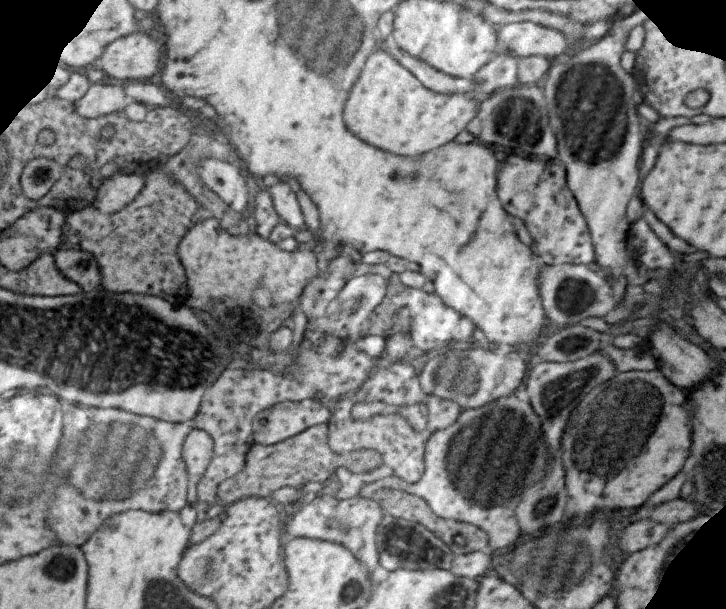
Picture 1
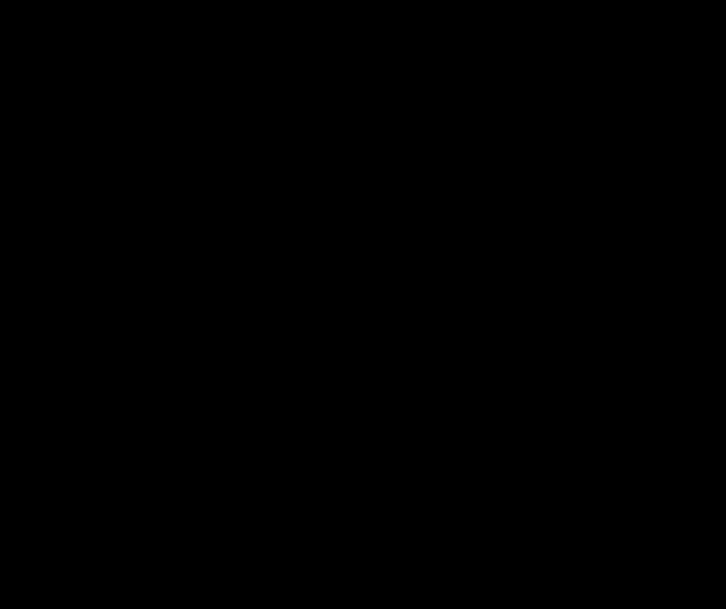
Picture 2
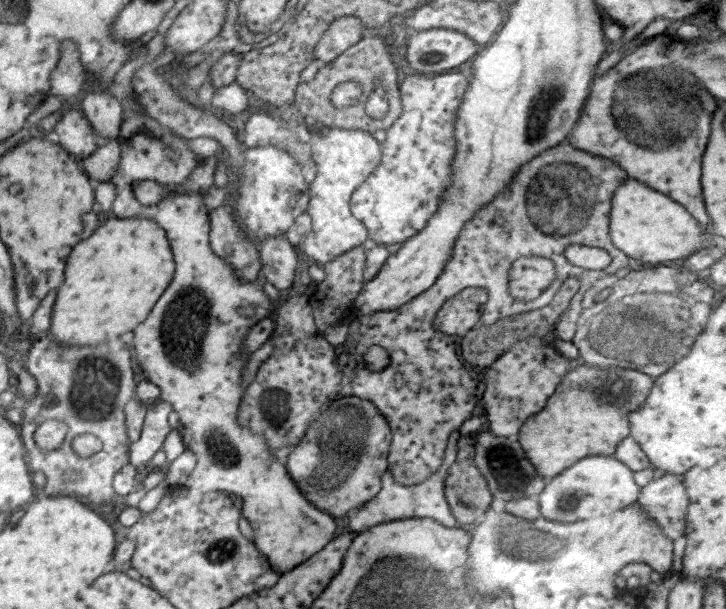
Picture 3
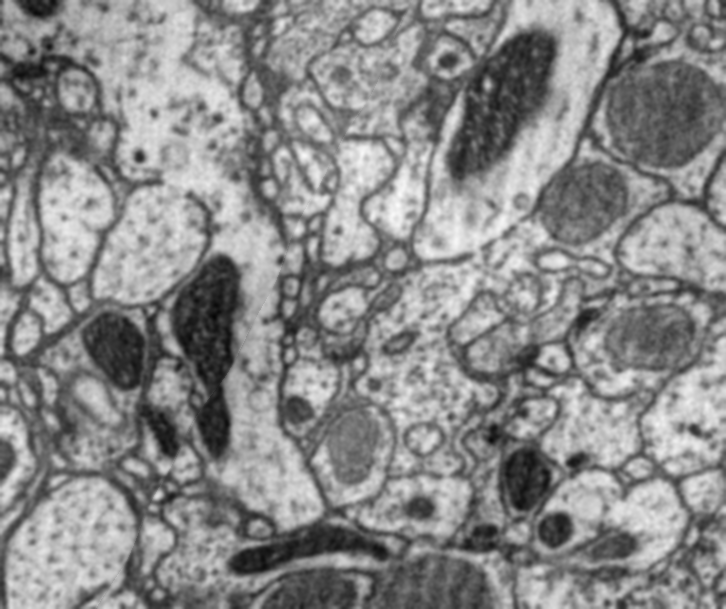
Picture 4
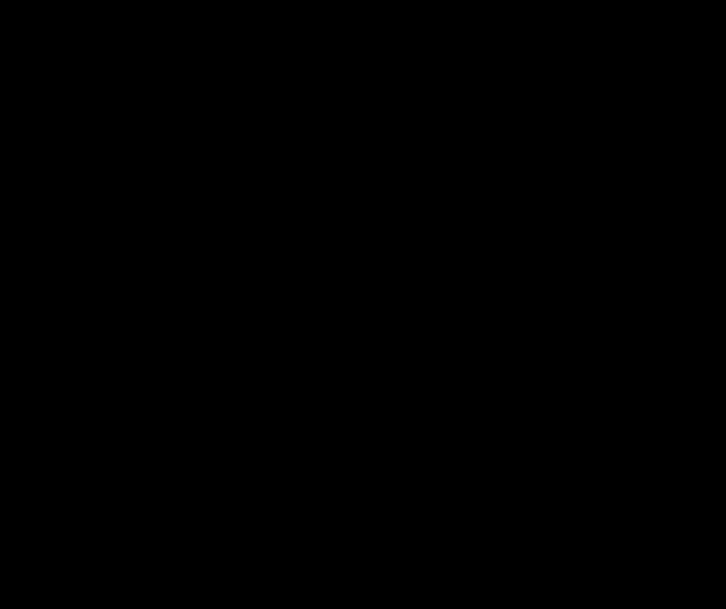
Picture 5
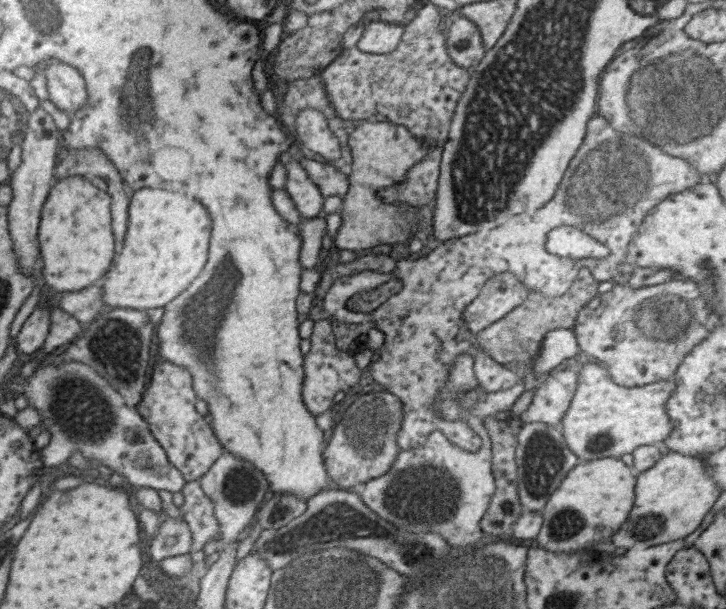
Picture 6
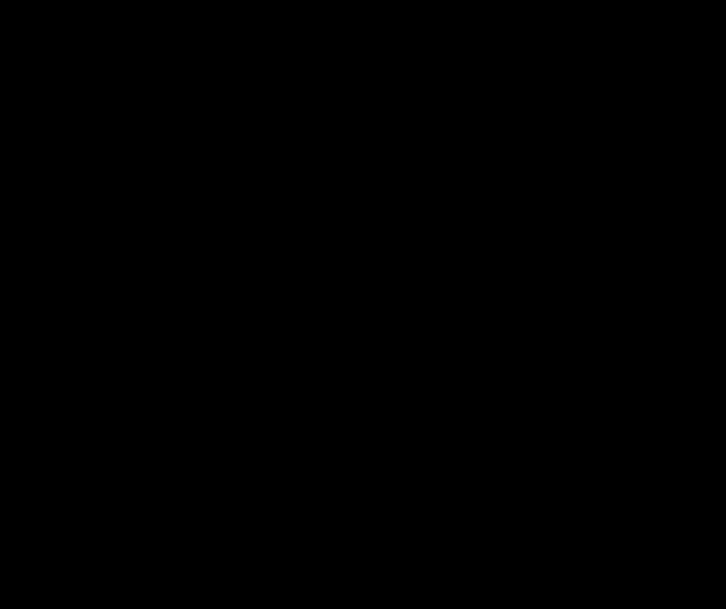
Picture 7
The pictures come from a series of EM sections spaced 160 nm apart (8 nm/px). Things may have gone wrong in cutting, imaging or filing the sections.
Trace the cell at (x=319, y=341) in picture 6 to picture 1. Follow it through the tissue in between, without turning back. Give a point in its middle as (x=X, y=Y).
(x=434, y=321)

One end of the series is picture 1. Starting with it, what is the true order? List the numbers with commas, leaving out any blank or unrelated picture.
1, 6, 4, 3

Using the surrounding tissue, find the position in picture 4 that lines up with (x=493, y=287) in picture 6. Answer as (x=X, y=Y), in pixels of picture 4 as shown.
(x=487, y=299)

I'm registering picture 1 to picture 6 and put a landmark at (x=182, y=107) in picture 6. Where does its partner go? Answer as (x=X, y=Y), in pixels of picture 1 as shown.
(x=284, y=49)

